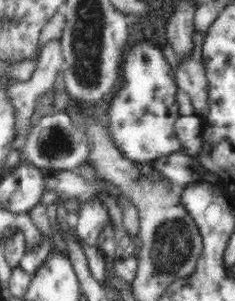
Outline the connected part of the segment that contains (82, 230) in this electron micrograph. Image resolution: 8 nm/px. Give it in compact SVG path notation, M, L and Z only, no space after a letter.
M100 201L81 202L79 220L75 226L80 243L88 246L98 245L98 236L102 228L110 223L110 220L107 206Z

